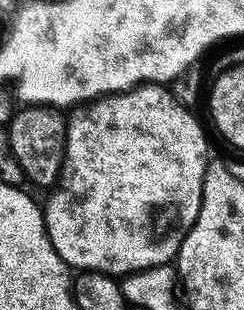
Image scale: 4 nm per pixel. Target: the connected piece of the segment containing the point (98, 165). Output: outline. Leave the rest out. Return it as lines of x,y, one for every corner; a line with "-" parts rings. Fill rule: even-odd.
141,83
120,93
101,95
81,104
71,110
67,118
68,133
64,136
64,155
60,166
58,184
51,190
48,202
43,202
44,222
46,231
50,235
50,243
54,243
54,251
76,271
89,273
106,273
117,279
130,273
137,273
139,269
149,269
155,265
169,264
182,247
182,239
190,231
190,227
198,219
198,211
202,203
202,187
204,186
204,172
208,166
208,137
200,126
198,118
192,114
193,110
182,104
174,95
171,88
160,83

